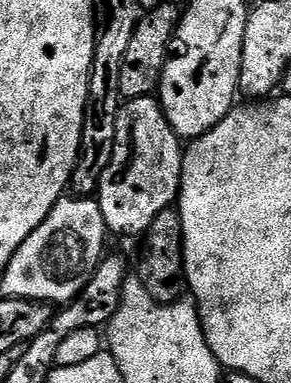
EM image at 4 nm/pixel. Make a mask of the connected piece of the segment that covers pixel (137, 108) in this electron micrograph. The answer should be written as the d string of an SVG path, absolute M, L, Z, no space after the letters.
M156 97L130 98L122 105L115 132L115 156L111 156L95 195L110 235L144 235L152 221L178 201L182 157L182 139L171 128Z

